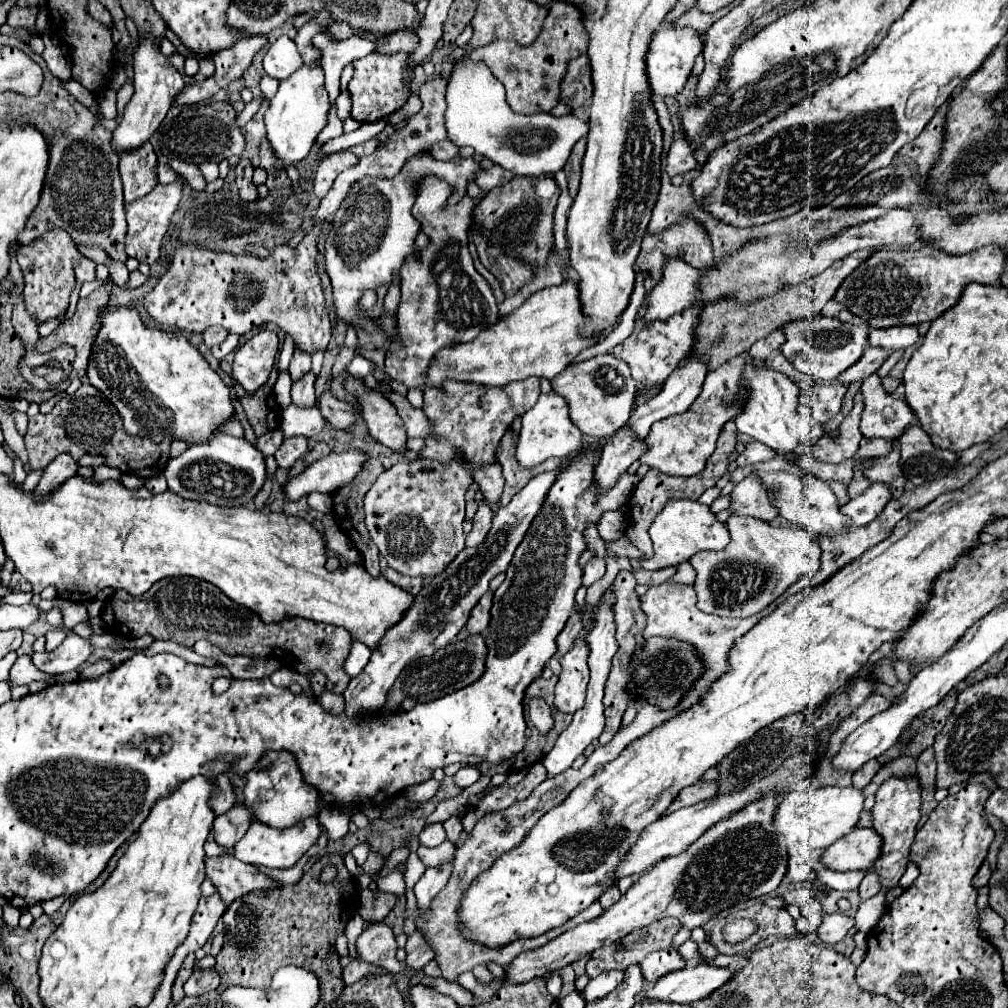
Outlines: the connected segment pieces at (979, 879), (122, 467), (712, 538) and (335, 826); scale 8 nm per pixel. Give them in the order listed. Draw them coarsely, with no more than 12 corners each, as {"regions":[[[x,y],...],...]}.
{"regions":[[[985,861],[975,875],[973,885],[979,889],[989,883],[991,869]],[[89,381],[29,419],[31,469],[57,455],[103,455],[107,467],[157,477],[161,443],[123,429]],[[671,501],[651,523],[655,555],[677,567],[721,551],[727,527],[699,501]],[[336,807],[324,809],[319,821],[329,839],[342,839],[350,815]]]}

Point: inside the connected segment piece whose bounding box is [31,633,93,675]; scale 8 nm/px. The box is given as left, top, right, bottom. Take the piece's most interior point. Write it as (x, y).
(74, 650)

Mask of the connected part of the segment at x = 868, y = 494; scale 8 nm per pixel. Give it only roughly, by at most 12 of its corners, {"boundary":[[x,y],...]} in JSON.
{"boundary":[[871,483],[841,505],[855,525],[871,523],[891,501],[883,483]]}

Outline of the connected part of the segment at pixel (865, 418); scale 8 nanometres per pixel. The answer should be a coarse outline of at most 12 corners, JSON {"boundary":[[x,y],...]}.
{"boundary":[[877,373],[863,381],[867,439],[895,439],[915,421],[885,393]]}

